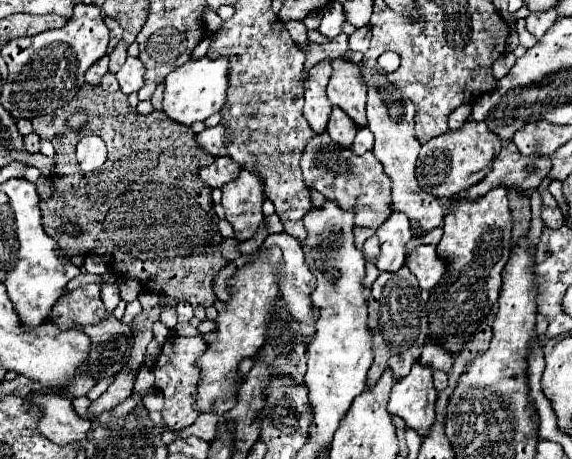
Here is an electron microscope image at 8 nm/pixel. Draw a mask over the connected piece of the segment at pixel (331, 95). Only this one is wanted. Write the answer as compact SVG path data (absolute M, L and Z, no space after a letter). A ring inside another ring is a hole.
M342 57L330 59L332 77L328 83L328 99L334 107L344 109L360 127L366 125L366 93L360 81L360 65L344 61Z

